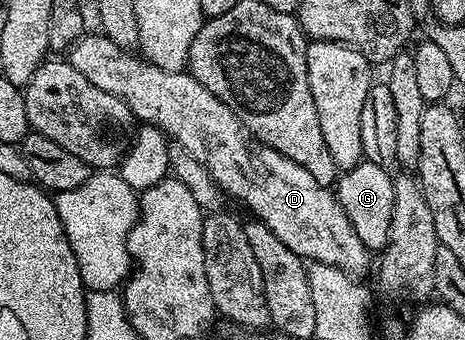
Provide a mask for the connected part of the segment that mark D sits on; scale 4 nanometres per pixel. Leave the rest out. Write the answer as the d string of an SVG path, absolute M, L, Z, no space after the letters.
M102 33L83 34L71 46L71 50L66 52L65 59L73 65L73 69L77 69L77 73L81 73L81 77L93 81L97 89L105 89L105 93L113 93L113 97L121 97L121 101L129 105L136 120L158 127L171 143L181 145L189 153L193 153L193 157L197 157L197 161L208 170L222 192L230 198L232 195L233 198L240 199L249 210L255 211L254 218L269 225L269 229L277 233L277 238L289 245L289 249L293 249L293 253L297 253L304 261L340 267L356 277L362 276L362 271L370 263L372 266L372 252L368 251L361 237L353 233L353 225L349 225L349 217L345 215L345 209L341 209L334 190L319 183L317 177L313 177L309 169L297 165L297 161L289 161L289 157L277 153L277 149L266 147L231 112L229 105L213 97L213 93L209 93L209 89L205 89L205 85L201 85L201 81L194 79L186 70L162 71Z

